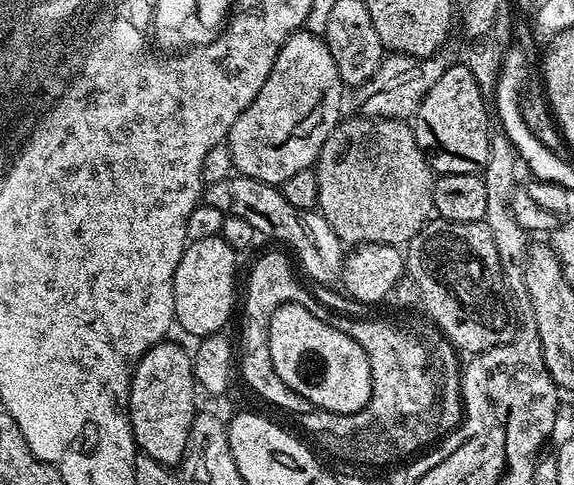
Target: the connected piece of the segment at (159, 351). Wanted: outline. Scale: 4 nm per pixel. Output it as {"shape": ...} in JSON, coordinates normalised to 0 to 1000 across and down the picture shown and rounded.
{"shape":[[[289,701],[270,709],[247,734],[242,751],[232,763],[232,790],[225,802],[225,872],[232,876],[232,909],[237,911],[244,934],[263,940],[296,965],[314,955],[329,920],[336,858],[347,845],[336,804],[340,806],[336,740],[328,720],[322,724],[312,707]]]}

